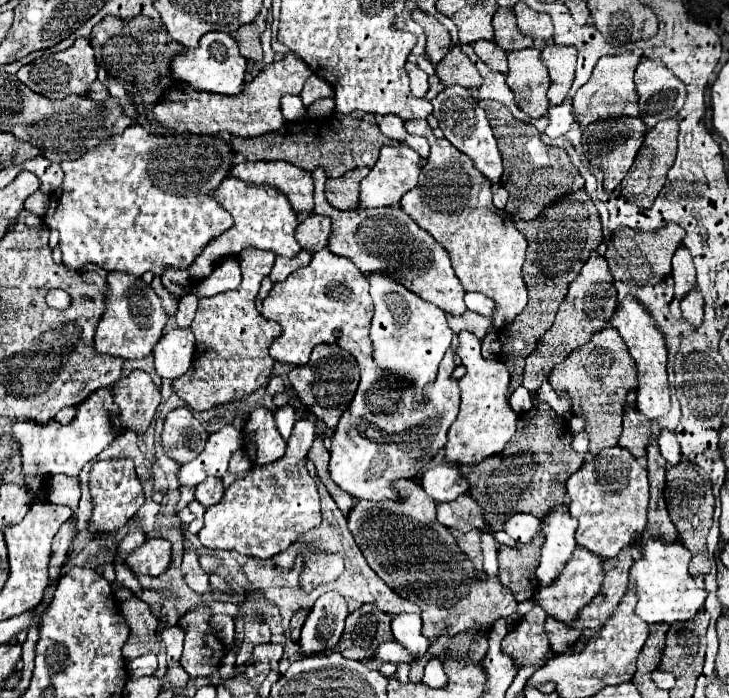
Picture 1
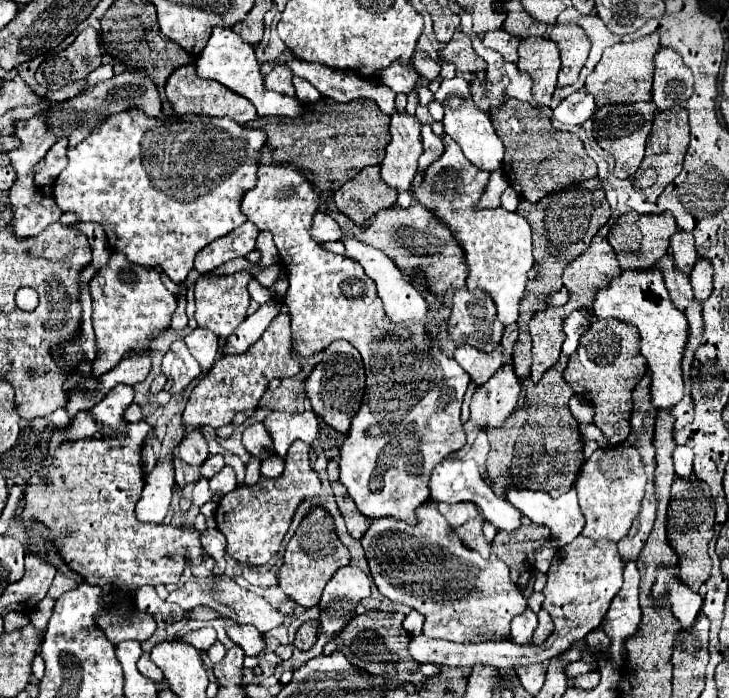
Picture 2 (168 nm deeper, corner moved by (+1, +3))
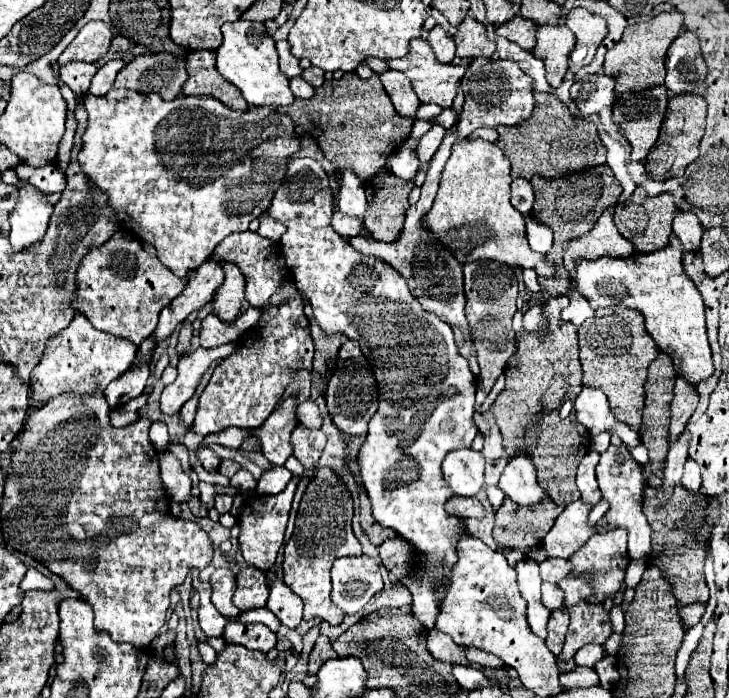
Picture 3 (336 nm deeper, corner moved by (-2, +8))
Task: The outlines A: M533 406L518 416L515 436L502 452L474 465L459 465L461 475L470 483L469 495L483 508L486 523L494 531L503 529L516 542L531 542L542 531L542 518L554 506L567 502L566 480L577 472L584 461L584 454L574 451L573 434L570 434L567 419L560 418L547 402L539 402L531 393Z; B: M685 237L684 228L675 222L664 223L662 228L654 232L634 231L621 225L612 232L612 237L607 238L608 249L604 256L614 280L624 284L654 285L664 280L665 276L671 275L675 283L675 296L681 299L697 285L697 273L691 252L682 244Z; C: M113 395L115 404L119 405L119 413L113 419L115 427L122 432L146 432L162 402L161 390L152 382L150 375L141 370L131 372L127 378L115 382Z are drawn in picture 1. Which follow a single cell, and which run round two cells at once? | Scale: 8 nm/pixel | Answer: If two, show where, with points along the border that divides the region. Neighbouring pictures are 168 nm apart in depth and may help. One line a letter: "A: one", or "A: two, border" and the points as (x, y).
A: two, border (541, 519), (528, 512), (519, 512), (512, 515), (504, 523), (503, 528)
B: two, border (681, 243), (670, 261), (671, 274)
C: one

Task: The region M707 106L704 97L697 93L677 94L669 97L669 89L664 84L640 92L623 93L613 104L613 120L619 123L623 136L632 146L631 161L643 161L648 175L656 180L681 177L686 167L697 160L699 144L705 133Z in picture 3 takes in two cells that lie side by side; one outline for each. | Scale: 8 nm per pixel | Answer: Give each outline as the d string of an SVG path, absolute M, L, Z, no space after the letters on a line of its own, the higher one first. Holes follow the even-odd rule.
M664 84L640 92L623 93L613 104L613 120L619 123L623 136L632 146L631 161L643 161L654 147L665 118L669 89Z
M697 93L677 94L669 97L665 118L660 127L660 133L654 147L643 159L648 175L656 180L681 177L686 167L697 160L699 144L705 133L707 123L707 106L704 97Z

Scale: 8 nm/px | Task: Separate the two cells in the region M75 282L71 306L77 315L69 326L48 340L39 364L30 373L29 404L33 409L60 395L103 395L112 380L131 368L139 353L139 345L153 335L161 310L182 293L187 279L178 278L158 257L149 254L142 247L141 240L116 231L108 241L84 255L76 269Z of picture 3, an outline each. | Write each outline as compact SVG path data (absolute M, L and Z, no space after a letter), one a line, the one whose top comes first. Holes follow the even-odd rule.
M116 231L108 241L97 248L91 248L84 255L75 277L75 296L71 306L76 313L85 316L93 328L108 332L113 336L126 338L136 345L153 335L159 320L161 310L170 305L170 302L179 296L187 284L187 279L178 278L155 255L149 254L142 247L141 240L129 237L122 231Z
M77 313L69 326L48 340L39 364L30 373L29 404L36 409L60 395L103 395L112 380L131 368L138 353L139 345L126 338L96 330L85 316Z

